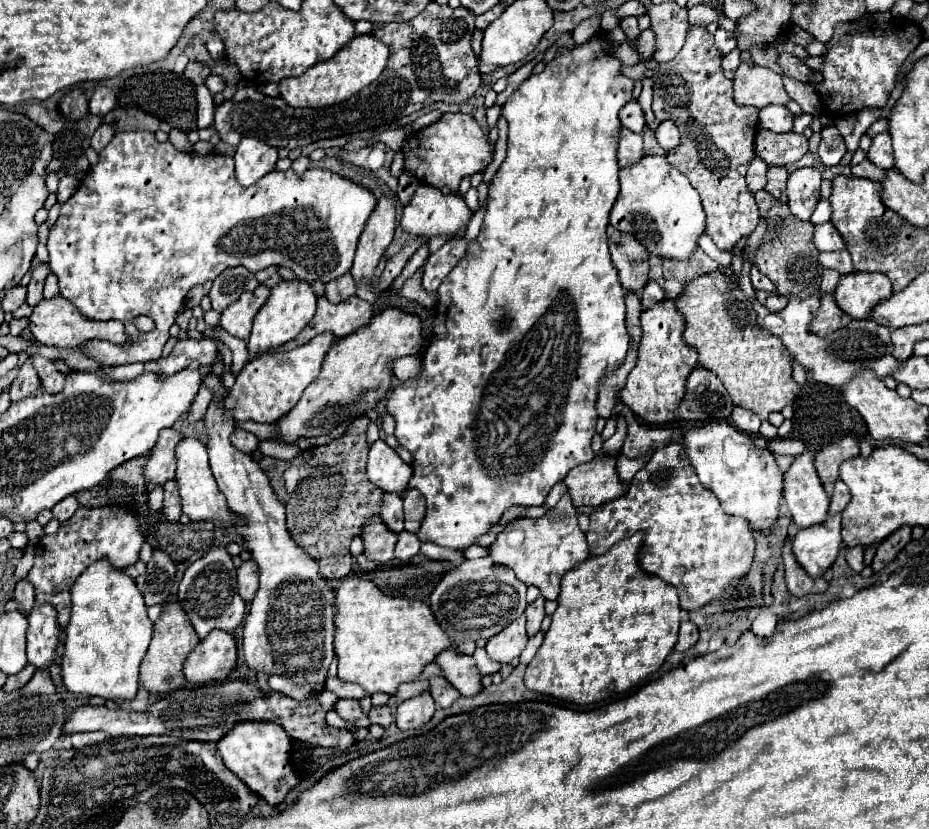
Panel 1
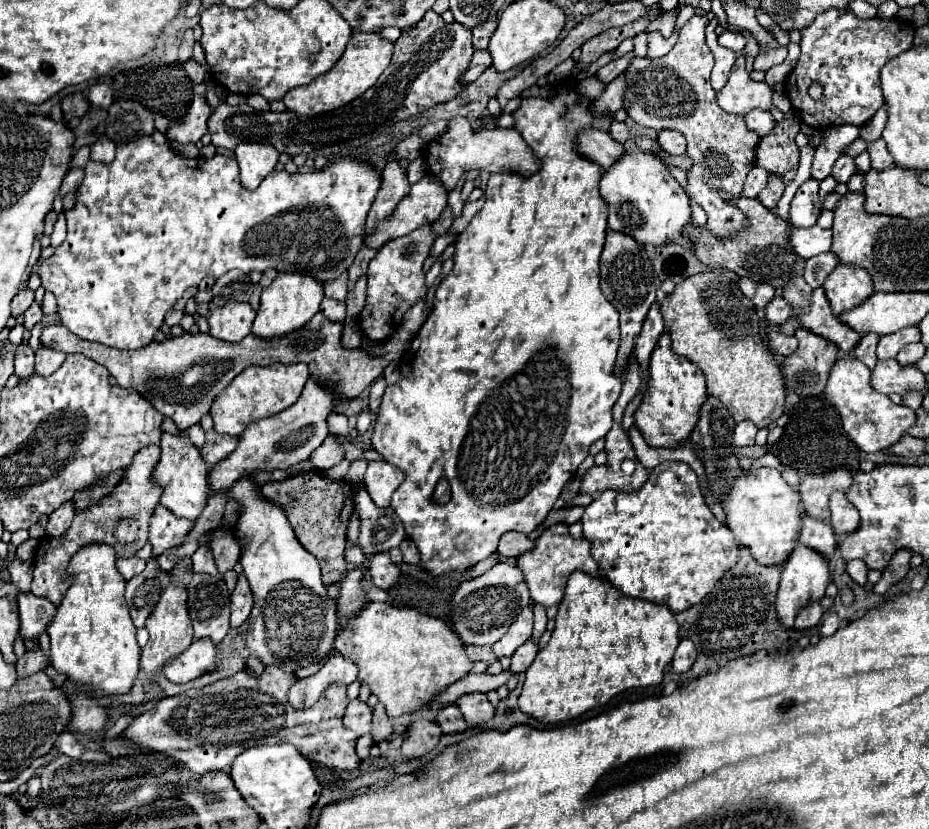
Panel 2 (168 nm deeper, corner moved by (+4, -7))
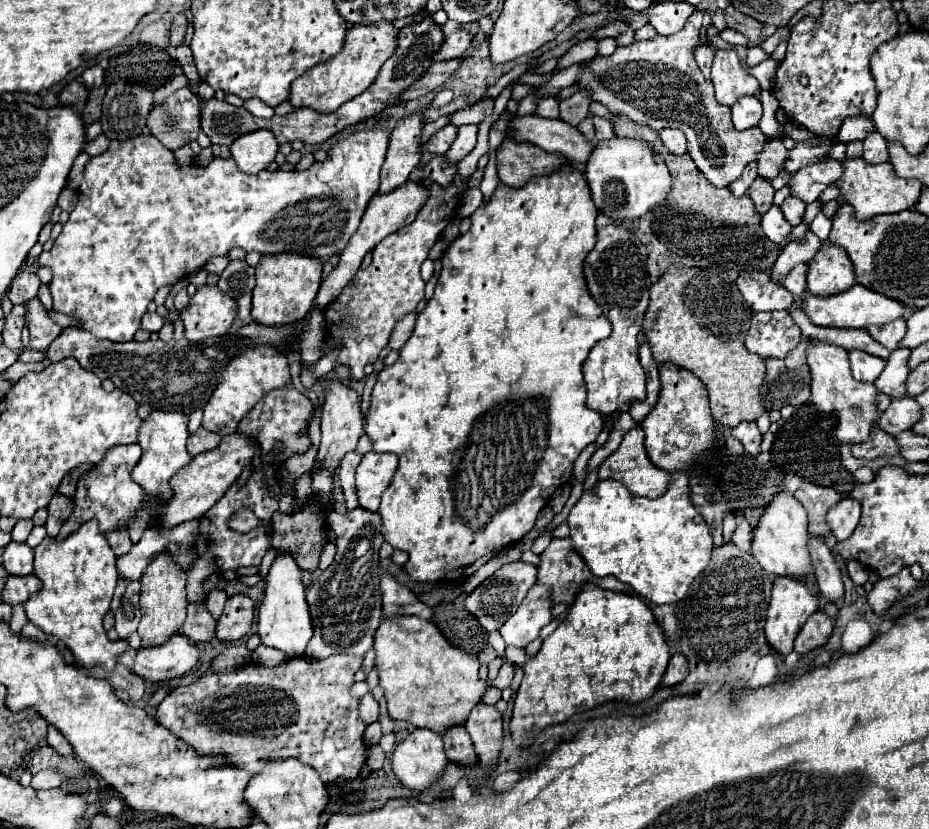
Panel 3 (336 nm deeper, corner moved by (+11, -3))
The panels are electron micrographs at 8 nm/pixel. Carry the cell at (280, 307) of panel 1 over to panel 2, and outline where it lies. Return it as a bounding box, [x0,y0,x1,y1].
[251,273,323,337]

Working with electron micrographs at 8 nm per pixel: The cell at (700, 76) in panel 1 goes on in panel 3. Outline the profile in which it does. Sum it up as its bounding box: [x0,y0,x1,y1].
[578,11,766,187]

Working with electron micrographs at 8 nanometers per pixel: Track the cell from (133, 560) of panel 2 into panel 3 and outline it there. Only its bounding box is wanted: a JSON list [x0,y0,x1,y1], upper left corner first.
[106,531,132,557]

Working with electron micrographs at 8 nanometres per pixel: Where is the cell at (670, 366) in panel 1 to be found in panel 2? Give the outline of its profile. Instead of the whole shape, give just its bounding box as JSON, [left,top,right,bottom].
[635,333,707,449]

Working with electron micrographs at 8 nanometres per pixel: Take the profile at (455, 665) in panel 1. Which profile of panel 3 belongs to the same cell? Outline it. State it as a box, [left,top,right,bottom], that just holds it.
[464,703,502,769]

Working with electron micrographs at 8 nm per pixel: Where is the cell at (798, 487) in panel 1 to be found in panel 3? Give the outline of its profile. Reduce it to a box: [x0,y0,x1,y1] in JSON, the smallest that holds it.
[808,537,844,603]

